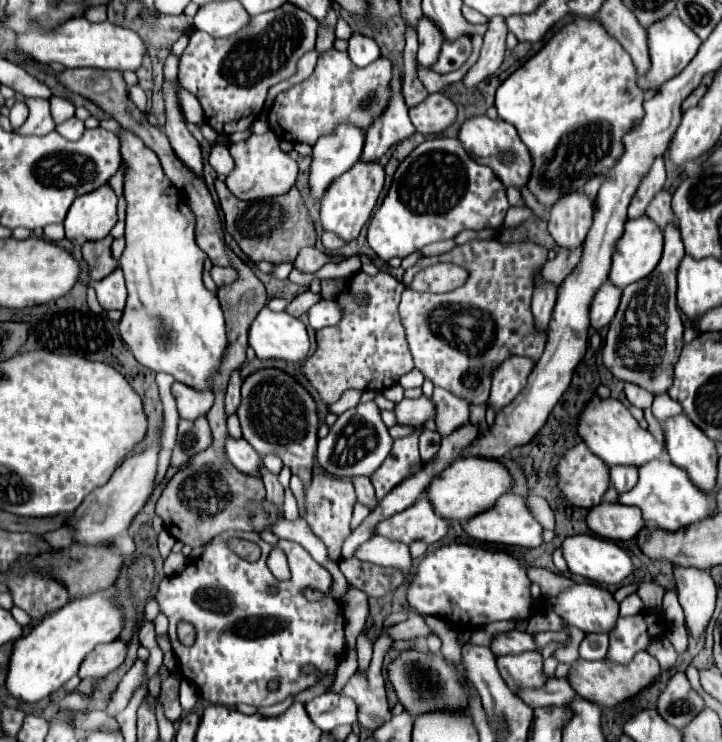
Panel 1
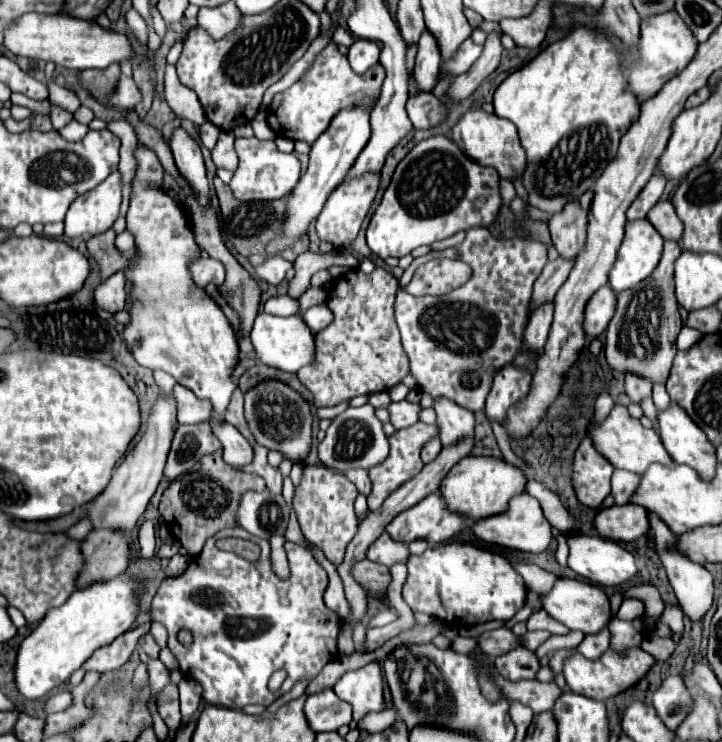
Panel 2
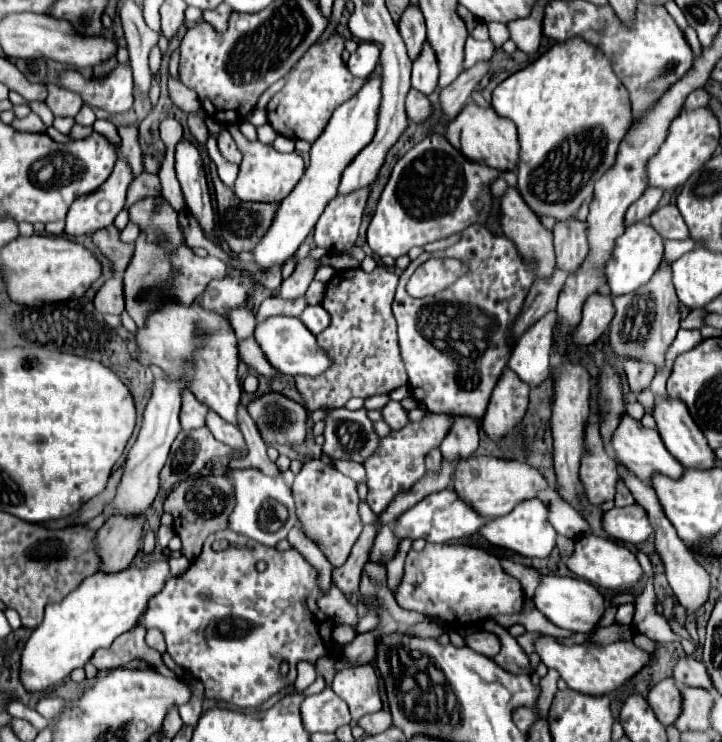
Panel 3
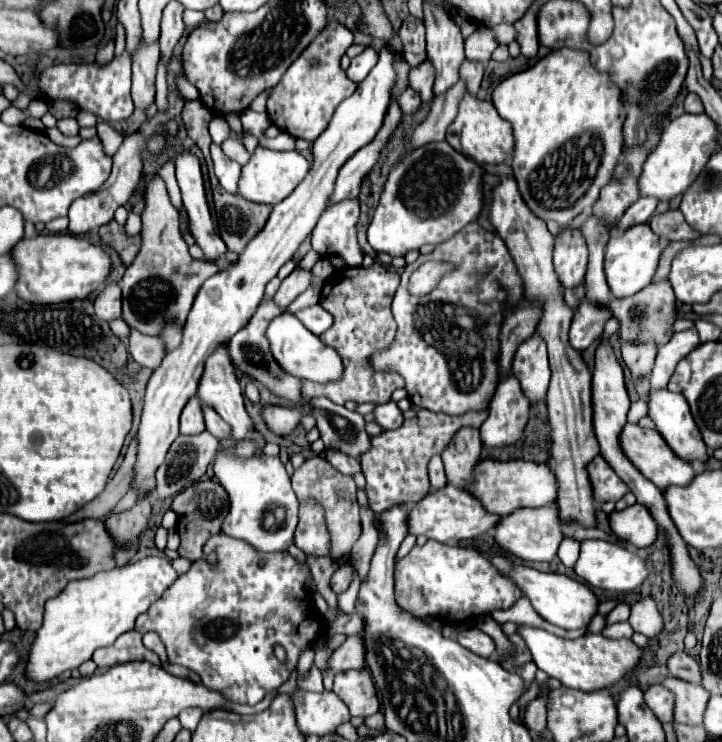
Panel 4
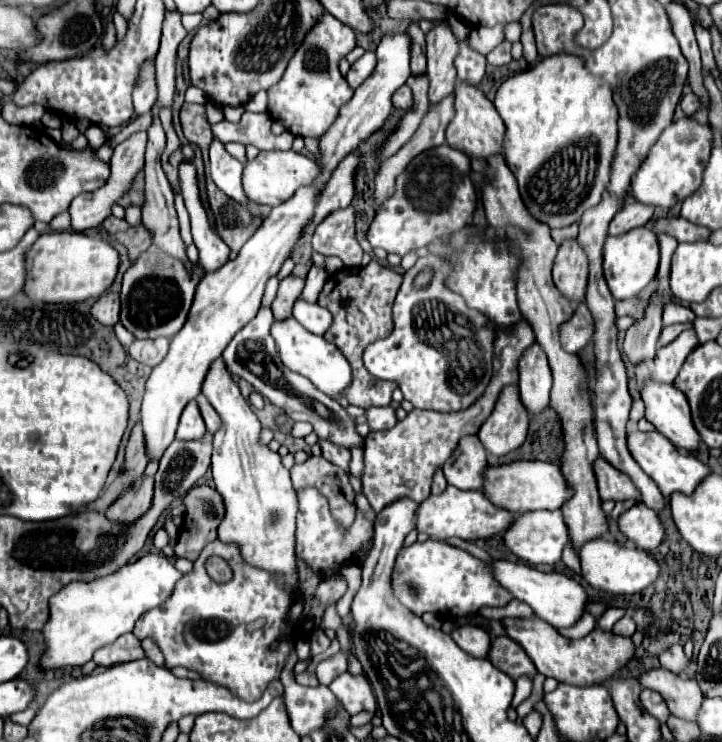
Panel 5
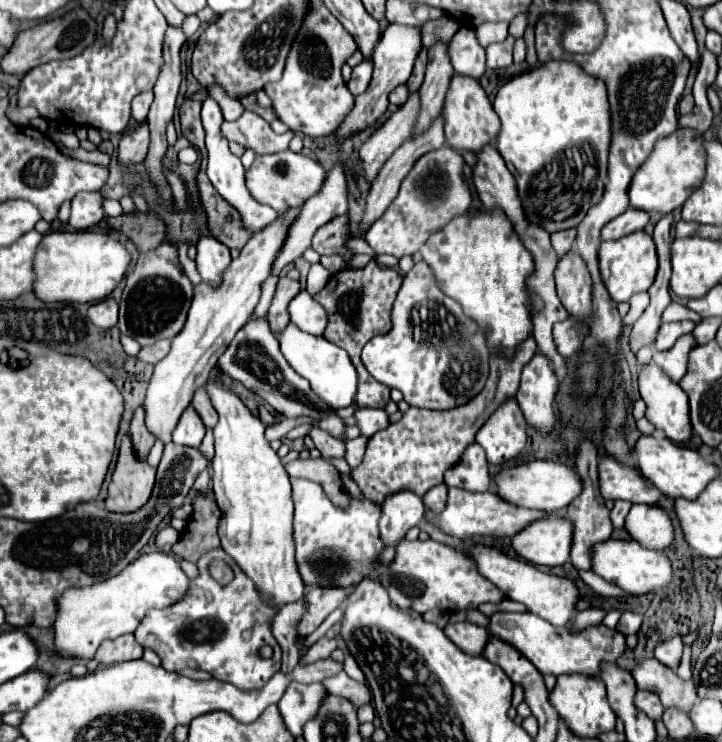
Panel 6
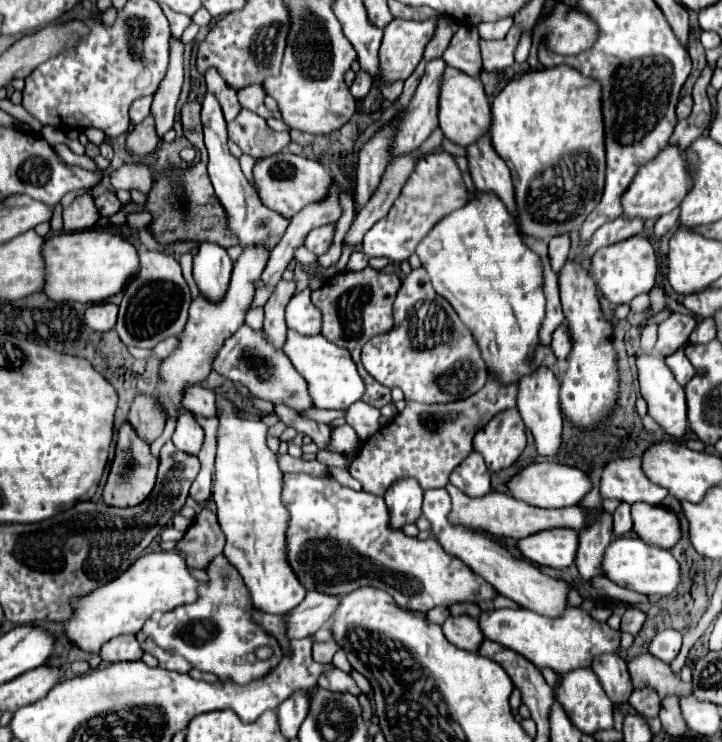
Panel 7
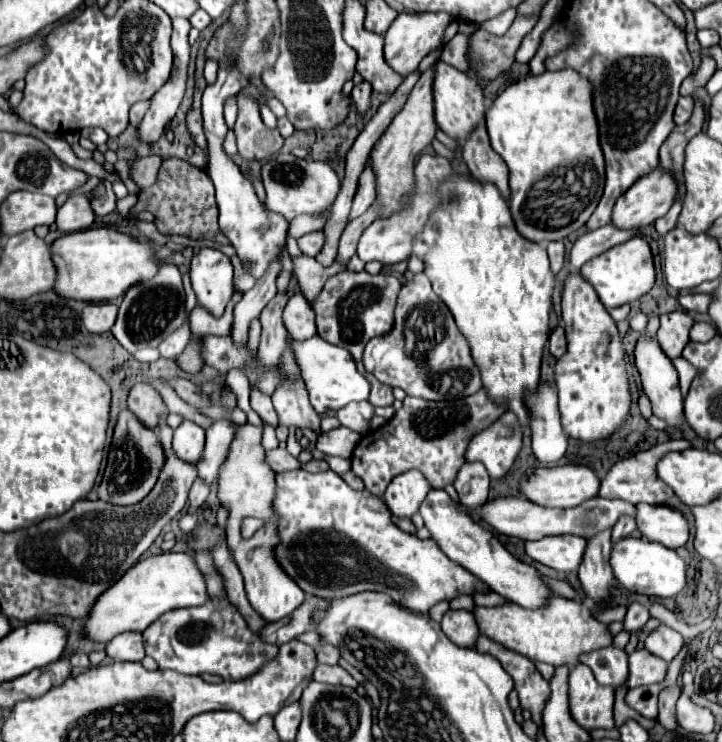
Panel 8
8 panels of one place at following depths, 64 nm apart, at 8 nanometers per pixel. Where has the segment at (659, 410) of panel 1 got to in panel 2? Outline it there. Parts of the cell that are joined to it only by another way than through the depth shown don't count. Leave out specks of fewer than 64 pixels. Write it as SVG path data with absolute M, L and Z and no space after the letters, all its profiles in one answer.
M654 386L654 404L656 404L656 408L658 410L666 410L668 406L670 406L670 396L668 396L668 392L666 392L666 388L664 386Z

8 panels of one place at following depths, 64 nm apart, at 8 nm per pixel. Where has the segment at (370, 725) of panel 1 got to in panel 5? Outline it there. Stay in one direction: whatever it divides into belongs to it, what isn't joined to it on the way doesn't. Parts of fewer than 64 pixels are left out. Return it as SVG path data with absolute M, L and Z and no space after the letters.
M344 672L330 684L330 690L336 694L348 714L358 714L364 710L372 714L376 712L376 698L364 674L354 676L350 672Z

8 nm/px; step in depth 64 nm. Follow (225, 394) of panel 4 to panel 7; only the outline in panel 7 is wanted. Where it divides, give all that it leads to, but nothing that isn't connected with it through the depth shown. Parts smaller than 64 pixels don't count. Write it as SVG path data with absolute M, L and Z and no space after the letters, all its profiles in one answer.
M216 394L216 406L218 406L218 454L216 454L216 472L214 472L214 486L212 486L212 500L218 508L218 524L226 536L224 556L238 568L240 576L244 578L252 602L258 610L268 614L284 614L296 608L300 600L304 600L306 590L296 578L290 562L288 562L288 550L286 550L286 530L290 522L288 508L282 502L282 490L284 490L284 474L278 468L276 454L266 446L266 430L268 426L262 420L248 420L242 418L242 410L222 394Z

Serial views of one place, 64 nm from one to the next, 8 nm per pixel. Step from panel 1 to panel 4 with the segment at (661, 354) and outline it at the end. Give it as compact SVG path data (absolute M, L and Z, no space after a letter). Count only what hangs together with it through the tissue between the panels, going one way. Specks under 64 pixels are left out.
M668 278L648 284L644 290L628 298L612 298L610 310L620 322L620 342L628 344L656 344L662 346L672 338L672 326L676 322L676 296Z

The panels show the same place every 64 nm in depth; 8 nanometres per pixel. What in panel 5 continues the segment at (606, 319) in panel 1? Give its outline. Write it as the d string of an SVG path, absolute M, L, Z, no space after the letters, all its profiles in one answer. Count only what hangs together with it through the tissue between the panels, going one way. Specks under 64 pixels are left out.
M580 304L574 312L574 316L562 326L562 346L566 352L580 352L594 334L594 318L588 312L586 304Z

